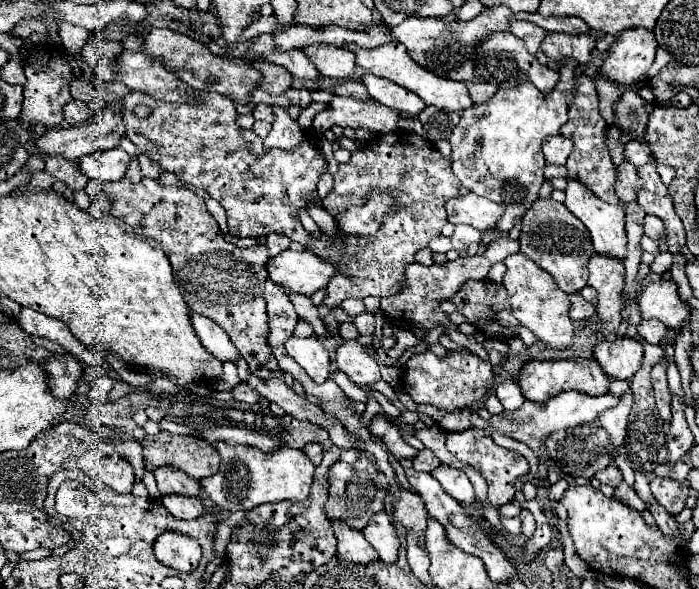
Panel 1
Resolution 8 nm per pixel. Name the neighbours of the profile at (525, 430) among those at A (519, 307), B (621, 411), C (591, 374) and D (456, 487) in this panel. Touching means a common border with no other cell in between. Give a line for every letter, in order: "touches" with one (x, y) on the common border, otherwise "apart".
A: apart
B: touches (608, 409)
C: touches (564, 391)
D: apart

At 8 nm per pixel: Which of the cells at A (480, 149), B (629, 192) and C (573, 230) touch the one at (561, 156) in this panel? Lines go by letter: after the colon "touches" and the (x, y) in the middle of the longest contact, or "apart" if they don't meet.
A: touches (542, 146)
B: apart
C: apart

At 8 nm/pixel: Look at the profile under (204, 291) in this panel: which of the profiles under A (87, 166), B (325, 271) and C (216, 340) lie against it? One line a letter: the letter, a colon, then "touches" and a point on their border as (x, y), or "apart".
A: touches (114, 181)
B: touches (266, 267)
C: touches (220, 326)

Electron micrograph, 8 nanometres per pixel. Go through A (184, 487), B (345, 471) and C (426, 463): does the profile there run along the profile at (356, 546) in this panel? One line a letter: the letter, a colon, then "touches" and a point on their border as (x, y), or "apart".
A: apart
B: touches (346, 524)
C: apart

